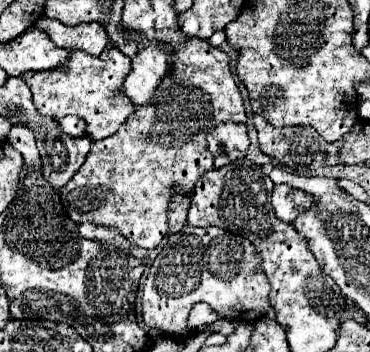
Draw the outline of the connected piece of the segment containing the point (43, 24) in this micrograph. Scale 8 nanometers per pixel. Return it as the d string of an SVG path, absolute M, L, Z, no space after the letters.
M41 18L37 28L43 30L59 48L67 50L83 50L91 56L99 56L109 44L109 36L99 22L65 26L53 18Z

